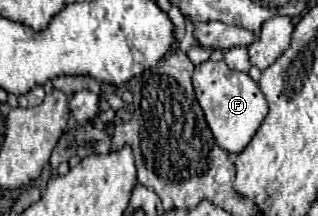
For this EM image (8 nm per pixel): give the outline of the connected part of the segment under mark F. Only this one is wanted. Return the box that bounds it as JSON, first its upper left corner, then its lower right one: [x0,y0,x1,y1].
[192,61,268,153]

